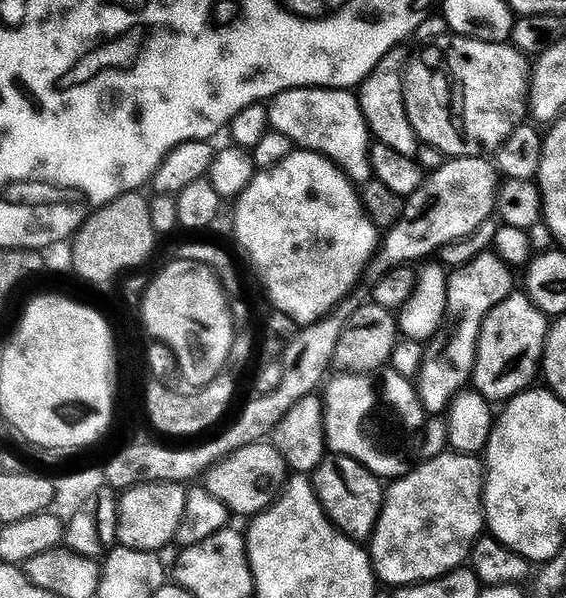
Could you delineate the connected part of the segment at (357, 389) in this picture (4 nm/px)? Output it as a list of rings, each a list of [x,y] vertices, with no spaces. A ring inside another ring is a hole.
[[[390,367],[375,376],[361,373],[339,376],[343,377],[332,376],[325,385],[327,444],[330,452],[357,459],[357,463],[380,479],[402,477],[409,469],[398,453],[403,445],[403,437],[391,432],[398,427],[399,421],[415,421],[421,417],[419,395],[415,392],[414,384],[408,378],[397,375],[397,371]]]

